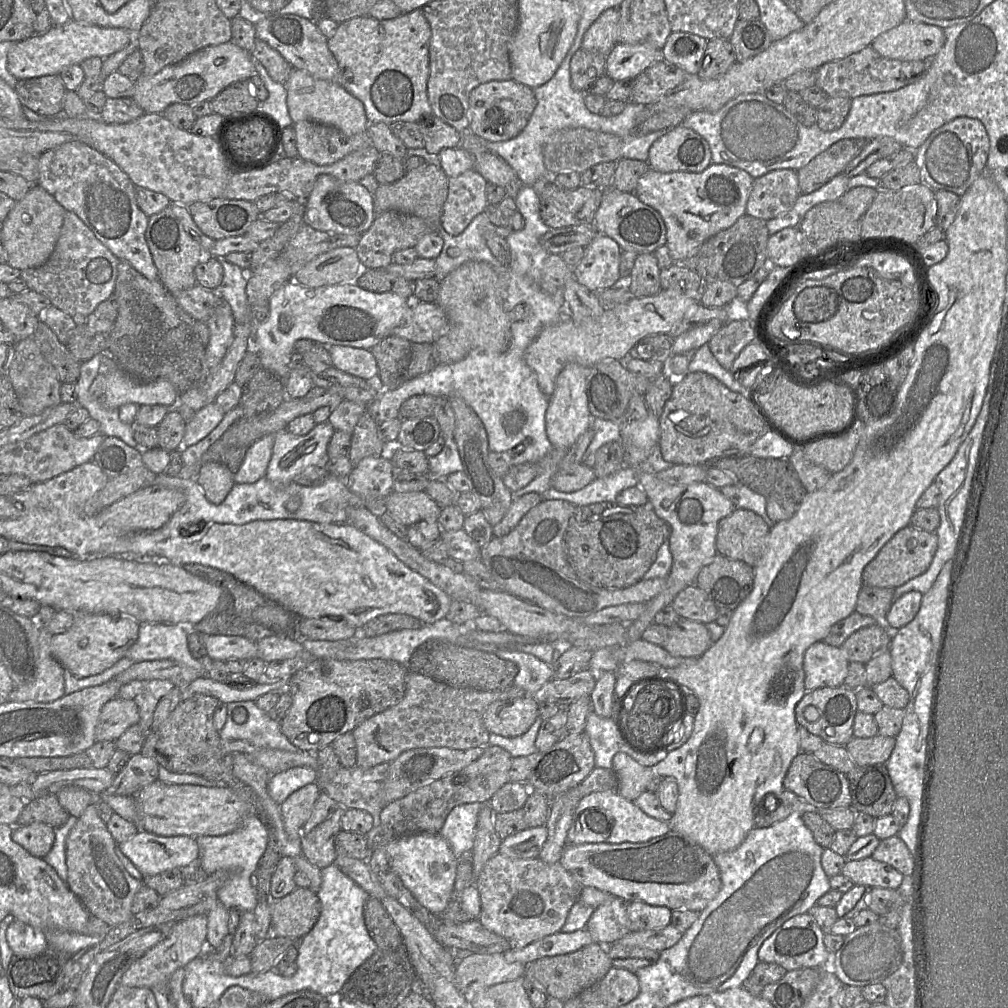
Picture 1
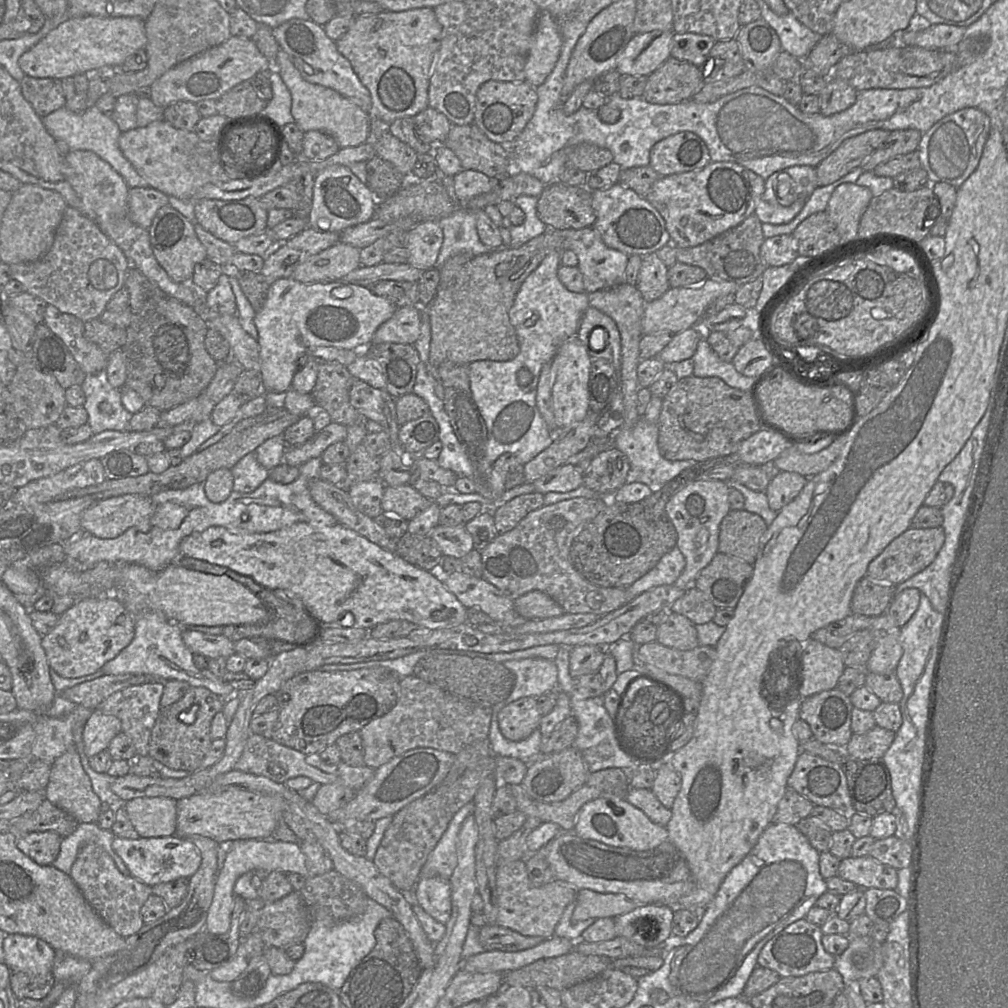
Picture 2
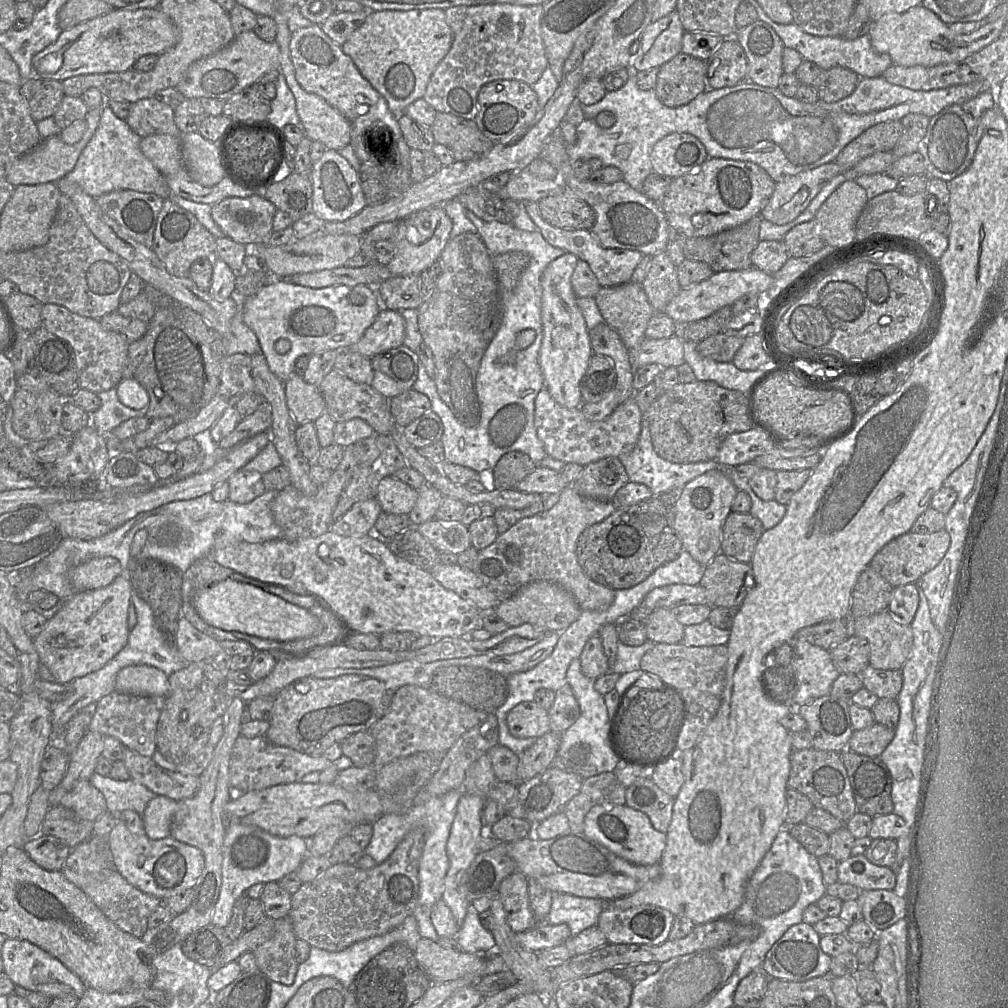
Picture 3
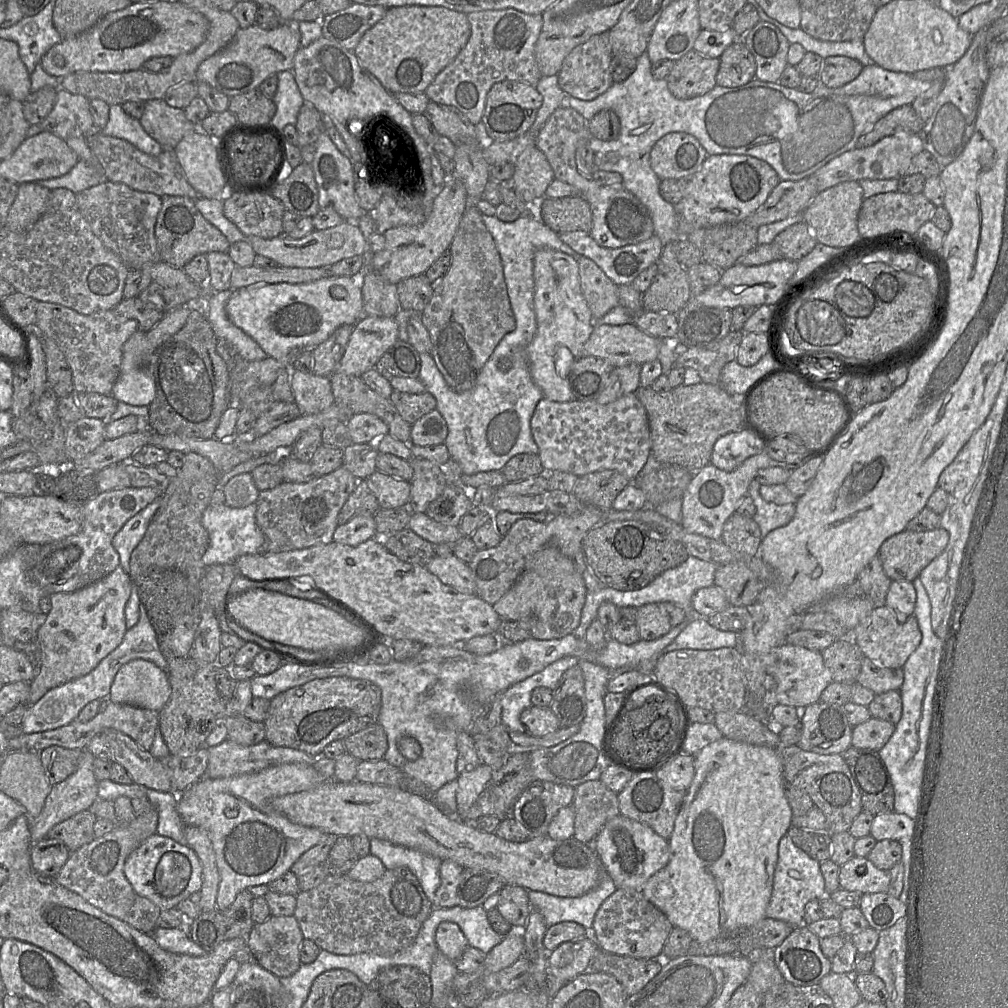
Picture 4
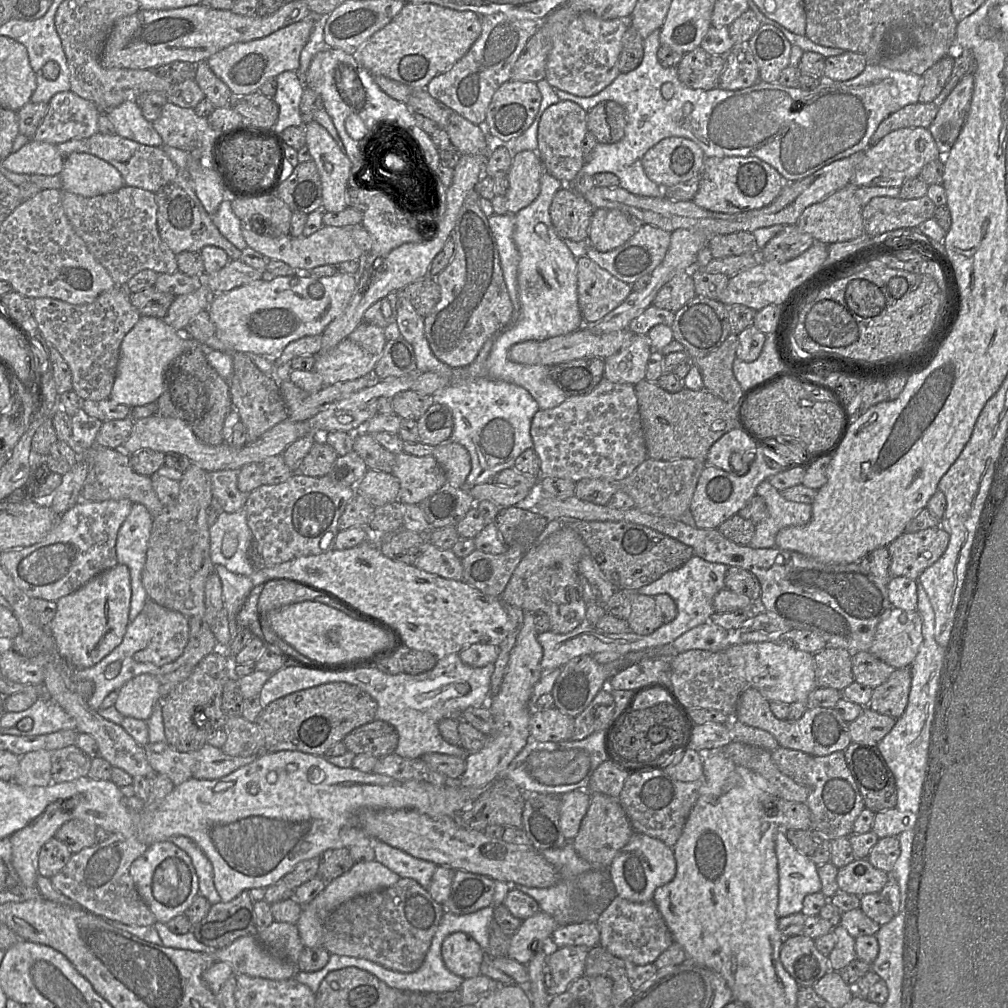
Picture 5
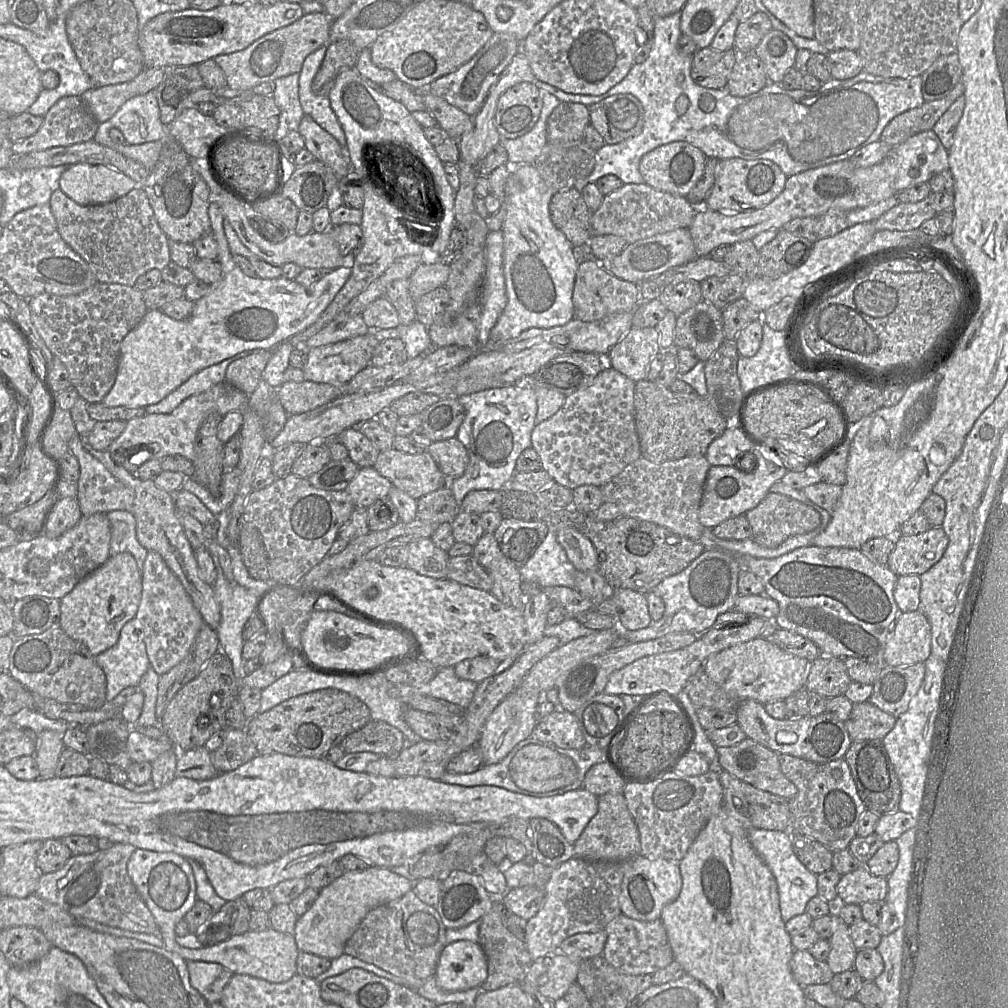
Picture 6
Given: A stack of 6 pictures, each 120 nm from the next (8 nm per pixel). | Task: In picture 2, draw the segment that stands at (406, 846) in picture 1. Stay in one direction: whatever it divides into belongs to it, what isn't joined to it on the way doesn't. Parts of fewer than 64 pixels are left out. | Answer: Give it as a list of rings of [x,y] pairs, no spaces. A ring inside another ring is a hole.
[[[420,877],[413,889],[414,897],[431,917],[443,925],[451,916],[451,885],[441,877]]]

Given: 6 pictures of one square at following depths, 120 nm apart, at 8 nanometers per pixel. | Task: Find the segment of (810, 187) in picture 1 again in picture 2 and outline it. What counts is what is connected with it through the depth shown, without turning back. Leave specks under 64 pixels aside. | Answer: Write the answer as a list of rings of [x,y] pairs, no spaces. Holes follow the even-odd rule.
[[[872,129],[849,137],[816,167],[817,186],[826,186],[860,166],[888,137],[890,131]]]

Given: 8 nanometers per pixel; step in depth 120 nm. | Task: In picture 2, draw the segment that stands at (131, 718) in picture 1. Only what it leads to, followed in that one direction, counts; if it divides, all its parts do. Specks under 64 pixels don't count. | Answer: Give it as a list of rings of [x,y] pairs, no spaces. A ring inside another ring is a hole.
[[[94,709],[83,728],[84,754],[90,758],[107,750],[110,741],[121,731],[121,721],[117,717]]]

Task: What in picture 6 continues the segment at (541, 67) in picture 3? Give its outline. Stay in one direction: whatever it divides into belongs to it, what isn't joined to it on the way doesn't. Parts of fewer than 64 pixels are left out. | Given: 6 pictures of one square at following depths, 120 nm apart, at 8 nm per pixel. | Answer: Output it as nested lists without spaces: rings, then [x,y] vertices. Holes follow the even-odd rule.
[[[494,32],[486,44],[469,61],[455,71],[436,79],[427,89],[473,117],[482,107],[490,88],[512,58],[520,51],[521,44],[509,33]]]

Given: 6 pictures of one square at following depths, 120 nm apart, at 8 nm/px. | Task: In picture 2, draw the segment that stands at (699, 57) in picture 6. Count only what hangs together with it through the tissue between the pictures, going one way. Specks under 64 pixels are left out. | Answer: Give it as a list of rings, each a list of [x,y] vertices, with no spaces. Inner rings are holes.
[[[670,57],[647,76],[642,98],[652,104],[675,104],[690,99],[702,86],[700,67]]]

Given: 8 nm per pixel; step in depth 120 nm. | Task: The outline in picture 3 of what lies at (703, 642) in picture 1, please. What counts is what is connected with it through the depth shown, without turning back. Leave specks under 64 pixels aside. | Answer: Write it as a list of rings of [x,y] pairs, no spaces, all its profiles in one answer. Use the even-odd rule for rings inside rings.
[[[658,608],[652,611],[644,626],[646,641],[679,644],[684,636],[684,626],[668,608]]]

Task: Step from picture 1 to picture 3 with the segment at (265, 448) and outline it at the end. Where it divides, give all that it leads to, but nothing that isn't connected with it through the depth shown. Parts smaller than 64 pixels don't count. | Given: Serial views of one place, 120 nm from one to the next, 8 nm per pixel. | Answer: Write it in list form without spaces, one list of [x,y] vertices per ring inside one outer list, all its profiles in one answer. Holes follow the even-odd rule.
[[[240,469],[227,480],[229,484],[228,500],[237,504],[246,504],[260,496],[264,490],[262,474],[258,471]]]

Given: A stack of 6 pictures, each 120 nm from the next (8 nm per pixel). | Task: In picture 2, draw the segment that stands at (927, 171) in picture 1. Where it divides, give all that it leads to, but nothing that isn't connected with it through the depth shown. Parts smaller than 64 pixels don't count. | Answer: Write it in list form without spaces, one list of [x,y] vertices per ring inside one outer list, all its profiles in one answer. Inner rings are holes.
[[[968,107],[946,115],[933,124],[926,132],[922,133],[915,151],[919,156],[920,167],[927,173],[928,182],[943,182],[956,189],[959,188],[976,169],[990,128],[990,119],[983,111],[977,108]]]

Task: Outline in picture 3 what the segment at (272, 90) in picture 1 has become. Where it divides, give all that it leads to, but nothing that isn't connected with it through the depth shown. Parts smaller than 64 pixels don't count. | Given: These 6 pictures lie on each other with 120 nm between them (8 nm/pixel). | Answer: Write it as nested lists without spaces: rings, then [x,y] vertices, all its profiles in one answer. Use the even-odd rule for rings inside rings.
[[[281,72],[277,78],[276,96],[271,100],[271,111],[267,119],[281,129],[289,124],[300,125],[294,95]]]

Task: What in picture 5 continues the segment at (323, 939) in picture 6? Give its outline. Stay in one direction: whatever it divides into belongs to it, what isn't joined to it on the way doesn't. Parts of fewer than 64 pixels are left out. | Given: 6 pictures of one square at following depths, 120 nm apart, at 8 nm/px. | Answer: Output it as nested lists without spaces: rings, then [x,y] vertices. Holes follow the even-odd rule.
[[[377,862],[354,863],[349,871],[328,882],[325,888],[309,903],[302,906],[300,917],[296,922],[300,939],[304,947],[322,947],[323,925],[326,918],[340,905],[357,896],[369,894],[394,885],[401,877]]]

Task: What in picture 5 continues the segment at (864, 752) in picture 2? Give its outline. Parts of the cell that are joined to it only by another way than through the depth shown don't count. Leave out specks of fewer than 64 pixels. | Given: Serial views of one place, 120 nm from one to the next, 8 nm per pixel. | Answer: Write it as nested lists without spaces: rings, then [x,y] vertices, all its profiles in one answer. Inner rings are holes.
[[[865,707],[857,719],[849,723],[853,743],[877,745],[895,726],[897,719]]]

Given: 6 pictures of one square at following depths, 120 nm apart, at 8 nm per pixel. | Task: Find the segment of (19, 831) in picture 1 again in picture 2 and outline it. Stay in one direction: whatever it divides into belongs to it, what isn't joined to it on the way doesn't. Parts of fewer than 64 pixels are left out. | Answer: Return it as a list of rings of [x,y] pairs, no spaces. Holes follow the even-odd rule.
[[[31,831],[19,835],[17,848],[41,866],[49,866],[56,860],[60,852],[62,837],[53,831]]]

